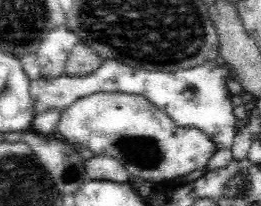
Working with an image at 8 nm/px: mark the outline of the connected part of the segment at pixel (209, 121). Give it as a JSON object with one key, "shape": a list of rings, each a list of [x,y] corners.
{"shape":[[[207,60],[191,69],[178,69],[173,73],[165,71],[143,71],[131,69],[119,61],[103,61],[103,65],[95,71],[81,77],[69,77],[67,74],[56,78],[35,78],[30,81],[30,97],[34,103],[35,115],[47,109],[67,109],[77,100],[93,95],[93,93],[125,93],[147,98],[156,108],[166,110],[179,126],[190,126],[202,129],[214,141],[215,152],[232,146],[237,133],[233,114],[236,103],[227,87],[229,68],[220,61]]]}

